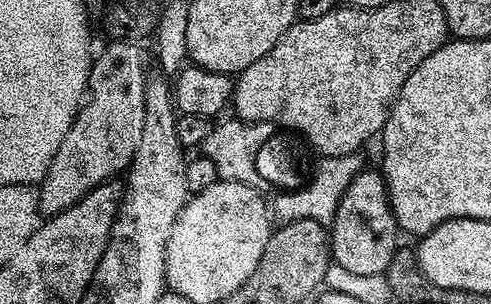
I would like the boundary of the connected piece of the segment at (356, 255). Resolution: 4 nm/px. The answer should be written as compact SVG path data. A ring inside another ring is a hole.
M365 169L350 181L342 201L338 201L336 216L330 224L330 255L335 263L350 273L362 273L362 277L382 275L398 250L398 228L383 174L379 170Z

